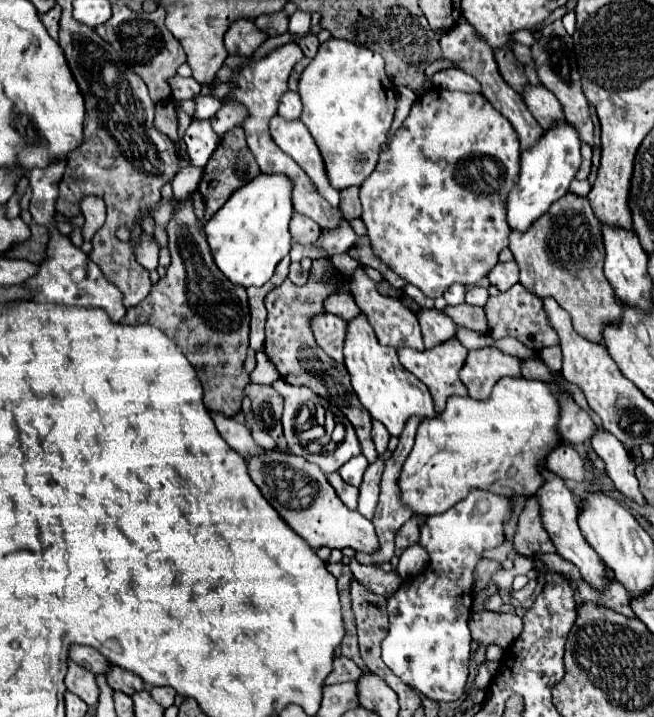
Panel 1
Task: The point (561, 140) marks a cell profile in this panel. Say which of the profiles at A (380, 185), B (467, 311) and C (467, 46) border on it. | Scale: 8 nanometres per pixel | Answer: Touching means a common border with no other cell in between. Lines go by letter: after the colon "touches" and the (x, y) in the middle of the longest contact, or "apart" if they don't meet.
A: touches (509, 193)
B: apart
C: touches (535, 143)

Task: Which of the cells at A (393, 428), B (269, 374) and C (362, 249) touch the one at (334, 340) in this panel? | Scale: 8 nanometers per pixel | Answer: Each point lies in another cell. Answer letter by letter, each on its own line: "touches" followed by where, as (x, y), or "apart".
A: touches (344, 342)
B: apart
C: apart

